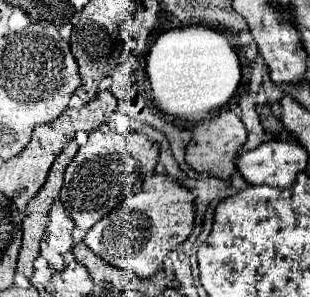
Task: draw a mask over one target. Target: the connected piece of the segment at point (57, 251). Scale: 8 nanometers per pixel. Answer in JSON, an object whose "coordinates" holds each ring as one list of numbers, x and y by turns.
{"coordinates":[[54,201,52,209,50,209,50,219,46,225,46,233,40,245,42,257,48,259,50,267,62,271,64,265,64,255,68,251,72,251,72,229,74,229,74,221,70,219,70,215,66,213,64,205,60,201]]}

